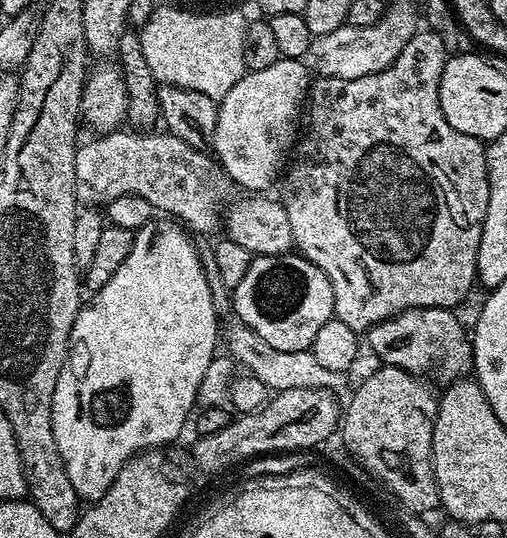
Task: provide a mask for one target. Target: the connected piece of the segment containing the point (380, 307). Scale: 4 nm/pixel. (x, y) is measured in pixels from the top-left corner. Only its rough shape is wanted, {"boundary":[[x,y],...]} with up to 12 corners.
{"boundary":[[420,29],[320,77],[279,184],[368,332],[477,282],[485,144]]}

